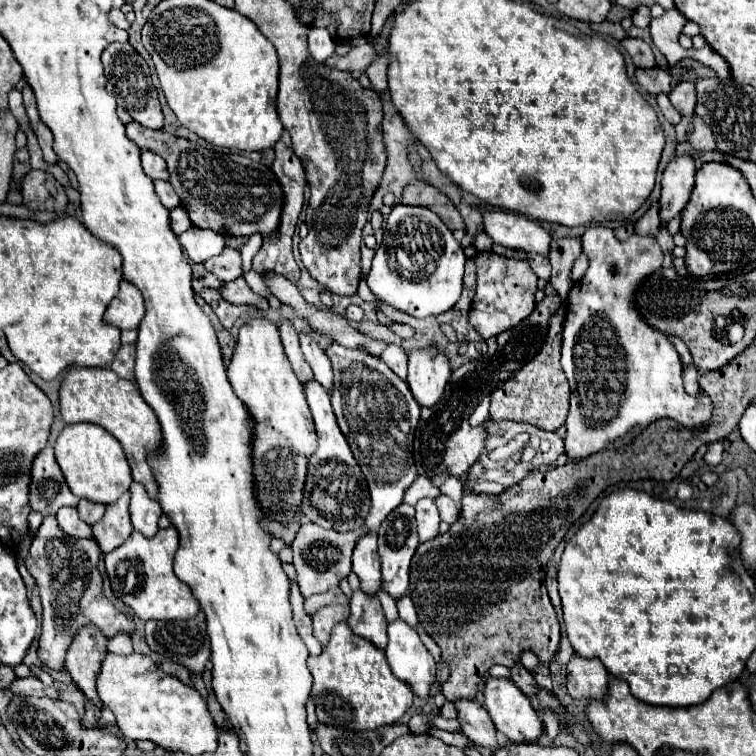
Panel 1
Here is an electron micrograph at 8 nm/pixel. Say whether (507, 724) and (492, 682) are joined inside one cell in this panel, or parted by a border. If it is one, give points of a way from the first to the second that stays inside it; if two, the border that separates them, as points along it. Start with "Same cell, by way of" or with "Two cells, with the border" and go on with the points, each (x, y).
Same cell, by way of (501, 711), (489, 693)

